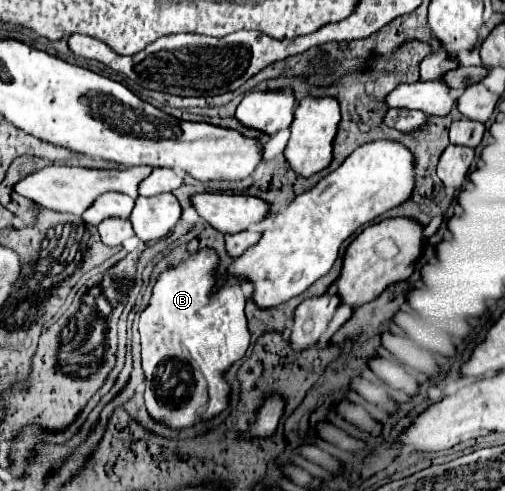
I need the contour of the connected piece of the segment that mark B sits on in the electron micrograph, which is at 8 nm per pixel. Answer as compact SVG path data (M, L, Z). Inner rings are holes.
M212 249L188 255L188 259L158 277L150 305L140 315L146 409L156 423L172 429L208 421L228 407L230 385L224 375L250 347L244 315L246 297L240 285L228 283L210 295L216 283L216 265L218 257Z

